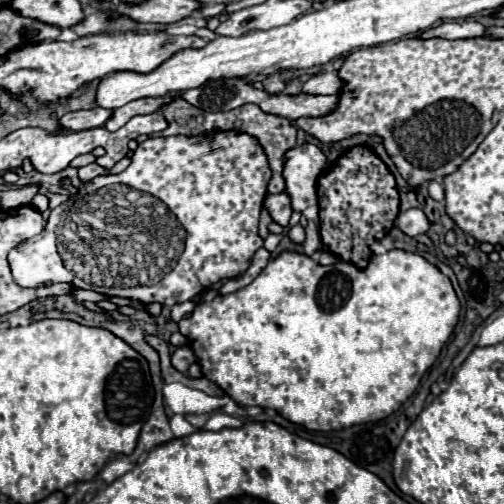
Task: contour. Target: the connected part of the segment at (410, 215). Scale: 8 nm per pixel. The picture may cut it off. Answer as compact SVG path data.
M408 209L398 215L396 227L402 229L410 237L418 237L430 229L430 221L420 209Z

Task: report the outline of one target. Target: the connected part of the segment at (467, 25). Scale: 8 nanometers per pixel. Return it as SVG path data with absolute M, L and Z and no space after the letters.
M462 19L462 21L446 21L440 27L428 29L420 37L434 35L434 37L442 37L442 39L468 39L468 37L480 37L480 35L484 35L484 31L486 31L486 27L482 23Z

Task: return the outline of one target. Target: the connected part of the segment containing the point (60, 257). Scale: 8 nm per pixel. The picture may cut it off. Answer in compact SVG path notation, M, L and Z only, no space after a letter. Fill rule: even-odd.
M218 133L214 139L206 139L204 135L198 135L198 137L156 137L156 139L150 137L138 145L128 169L124 169L120 175L106 175L106 177L108 177L108 183L114 183L114 185L96 187L90 193L84 193L86 189L80 189L80 193L70 195L70 199L66 203L58 205L50 213L48 225L42 229L42 233L28 239L26 243L20 243L18 247L14 247L10 251L8 263L12 269L14 281L18 285L40 287L40 285L66 281L66 283L74 283L80 289L100 291L108 297L130 297L134 301L160 303L164 307L172 307L176 303L194 299L202 289L218 283L220 279L234 279L234 277L242 275L248 269L252 255L264 243L258 235L258 219L260 219L262 203L266 197L266 189L270 183L270 169L266 167L266 155L262 155L262 149L254 147L254 139L246 139L246 135L242 135L242 133Z

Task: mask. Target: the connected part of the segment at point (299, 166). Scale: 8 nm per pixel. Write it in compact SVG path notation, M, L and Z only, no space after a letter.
M294 145L284 153L282 177L286 185L286 193L290 197L290 205L294 211L304 211L310 205L318 203L318 195L314 191L320 171L328 167L328 159L324 153L312 145Z

